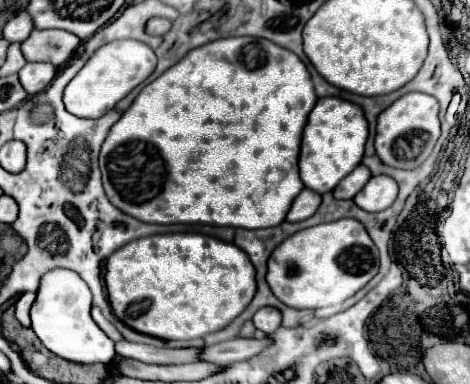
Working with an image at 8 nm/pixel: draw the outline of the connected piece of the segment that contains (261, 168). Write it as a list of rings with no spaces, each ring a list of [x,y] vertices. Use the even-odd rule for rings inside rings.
[[[247,36],[223,38],[211,44],[203,44],[191,50],[179,64],[171,66],[171,70],[163,72],[159,78],[147,84],[139,92],[139,96],[133,100],[133,104],[123,112],[119,122],[113,124],[99,154],[99,168],[103,174],[103,188],[107,192],[107,198],[121,212],[149,224],[197,224],[197,222],[207,224],[209,222],[215,226],[233,226],[233,228],[247,228],[247,230],[279,226],[285,220],[291,208],[291,202],[303,190],[303,180],[299,178],[299,142],[301,142],[303,126],[315,102],[317,102],[317,96],[313,90],[311,76],[297,54],[283,50],[273,42],[247,38]]]

